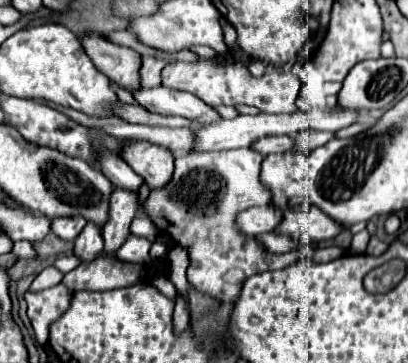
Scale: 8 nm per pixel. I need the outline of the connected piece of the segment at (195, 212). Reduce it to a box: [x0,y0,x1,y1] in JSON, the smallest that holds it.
[141,149,347,303]

